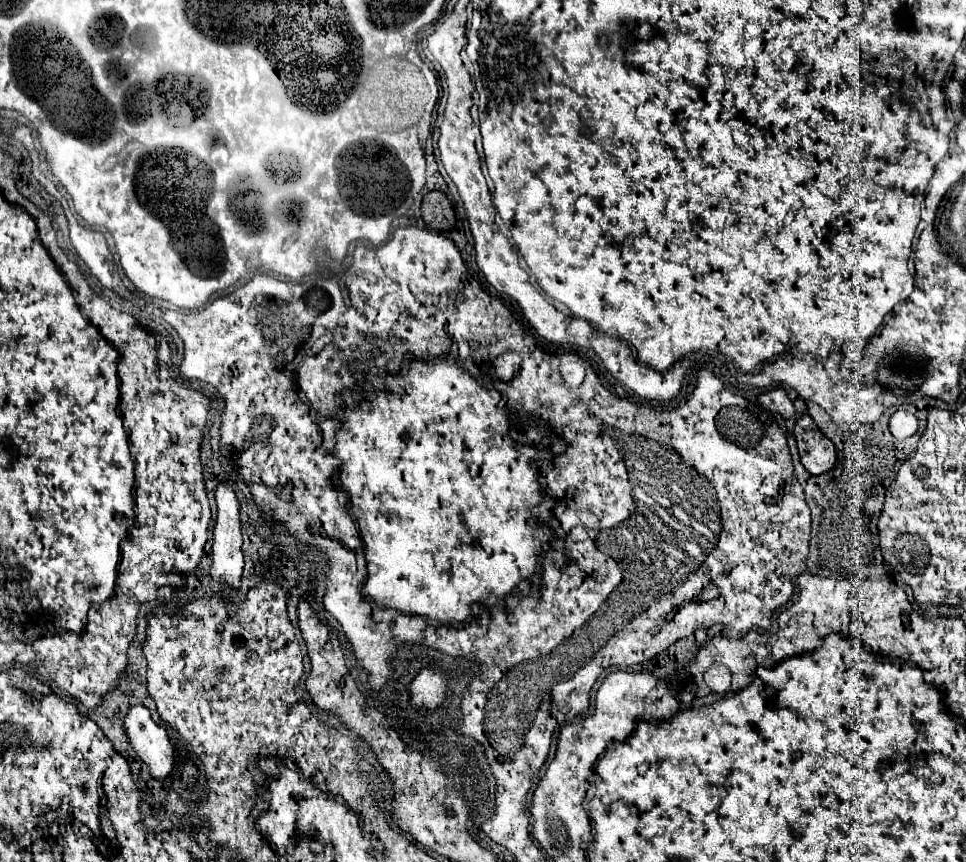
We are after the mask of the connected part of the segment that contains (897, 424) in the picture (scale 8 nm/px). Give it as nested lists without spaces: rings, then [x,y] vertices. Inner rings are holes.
[[[898,409],[892,417],[890,417],[890,433],[896,437],[896,439],[906,439],[906,437],[912,437],[918,429],[918,419],[904,411],[904,409]]]

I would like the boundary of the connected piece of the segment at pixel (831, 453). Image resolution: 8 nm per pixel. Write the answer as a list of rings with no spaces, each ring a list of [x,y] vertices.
[[[802,415],[796,421],[794,437],[798,443],[800,459],[812,475],[826,473],[834,467],[836,463],[834,443],[828,437],[824,437],[824,433],[814,425],[810,415]]]

